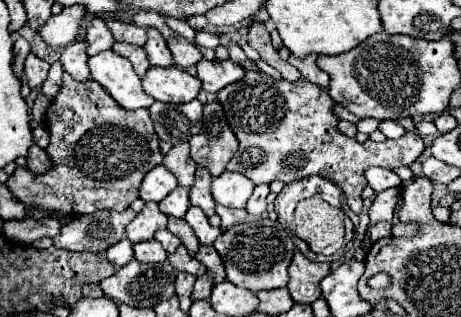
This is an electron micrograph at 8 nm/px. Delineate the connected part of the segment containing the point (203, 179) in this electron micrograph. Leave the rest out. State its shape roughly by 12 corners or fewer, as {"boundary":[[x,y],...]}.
{"boundary":[[200,166],[190,188],[190,204],[214,214],[210,172]]}

